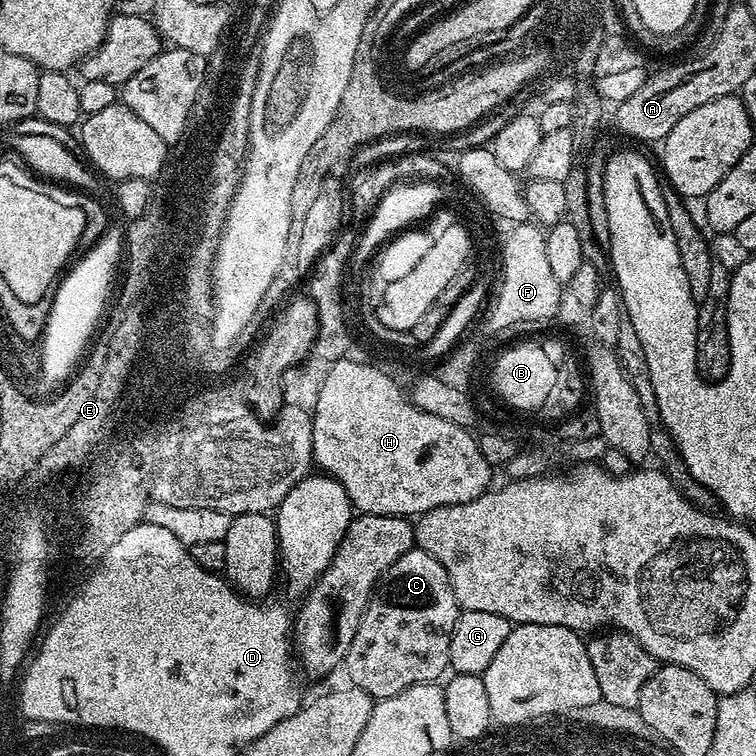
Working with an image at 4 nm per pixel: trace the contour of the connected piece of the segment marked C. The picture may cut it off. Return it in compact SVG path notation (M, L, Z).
M413 546L409 552L402 554L402 558L398 558L398 562L394 562L394 566L385 570L368 600L358 634L354 634L354 642L350 642L350 650L342 665L343 671L348 671L352 679L349 680L351 687L366 690L366 694L377 701L402 694L402 690L410 686L439 681L439 676L449 671L450 638L454 634L454 622L460 617L461 611L444 567L430 558L430 554Z

